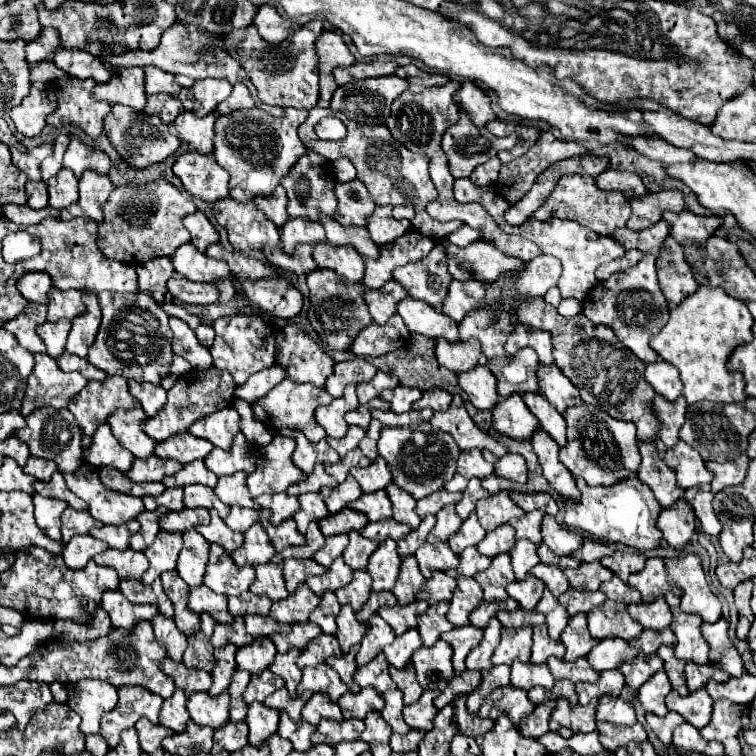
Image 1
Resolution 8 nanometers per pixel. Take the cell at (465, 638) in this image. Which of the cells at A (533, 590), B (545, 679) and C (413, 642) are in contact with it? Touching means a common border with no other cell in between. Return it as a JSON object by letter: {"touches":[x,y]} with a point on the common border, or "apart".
{"A":"apart","B":"apart","C":"apart"}

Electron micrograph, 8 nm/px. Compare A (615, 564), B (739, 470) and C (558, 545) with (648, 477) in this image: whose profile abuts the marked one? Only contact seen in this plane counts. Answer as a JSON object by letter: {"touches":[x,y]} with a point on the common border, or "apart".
{"A":"apart","B":"apart","C":"apart"}

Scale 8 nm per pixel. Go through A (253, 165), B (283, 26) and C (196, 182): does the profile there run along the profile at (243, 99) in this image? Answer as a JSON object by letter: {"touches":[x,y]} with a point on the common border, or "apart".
{"A":{"touches":[236,109]},"B":"apart","C":"apart"}

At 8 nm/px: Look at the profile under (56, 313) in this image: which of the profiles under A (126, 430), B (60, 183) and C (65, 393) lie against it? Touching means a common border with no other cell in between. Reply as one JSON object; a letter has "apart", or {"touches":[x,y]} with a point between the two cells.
{"A":"apart","B":"apart","C":"apart"}

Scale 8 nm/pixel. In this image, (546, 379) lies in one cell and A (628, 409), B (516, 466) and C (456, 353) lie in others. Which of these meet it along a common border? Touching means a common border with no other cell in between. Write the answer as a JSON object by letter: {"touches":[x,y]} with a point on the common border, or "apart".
{"A":{"touches":[570,381]},"B":"apart","C":"apart"}

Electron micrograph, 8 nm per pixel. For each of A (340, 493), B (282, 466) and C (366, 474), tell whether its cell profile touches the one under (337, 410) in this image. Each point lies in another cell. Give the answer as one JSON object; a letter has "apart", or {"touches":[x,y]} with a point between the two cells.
{"A":"apart","B":"apart","C":"apart"}

